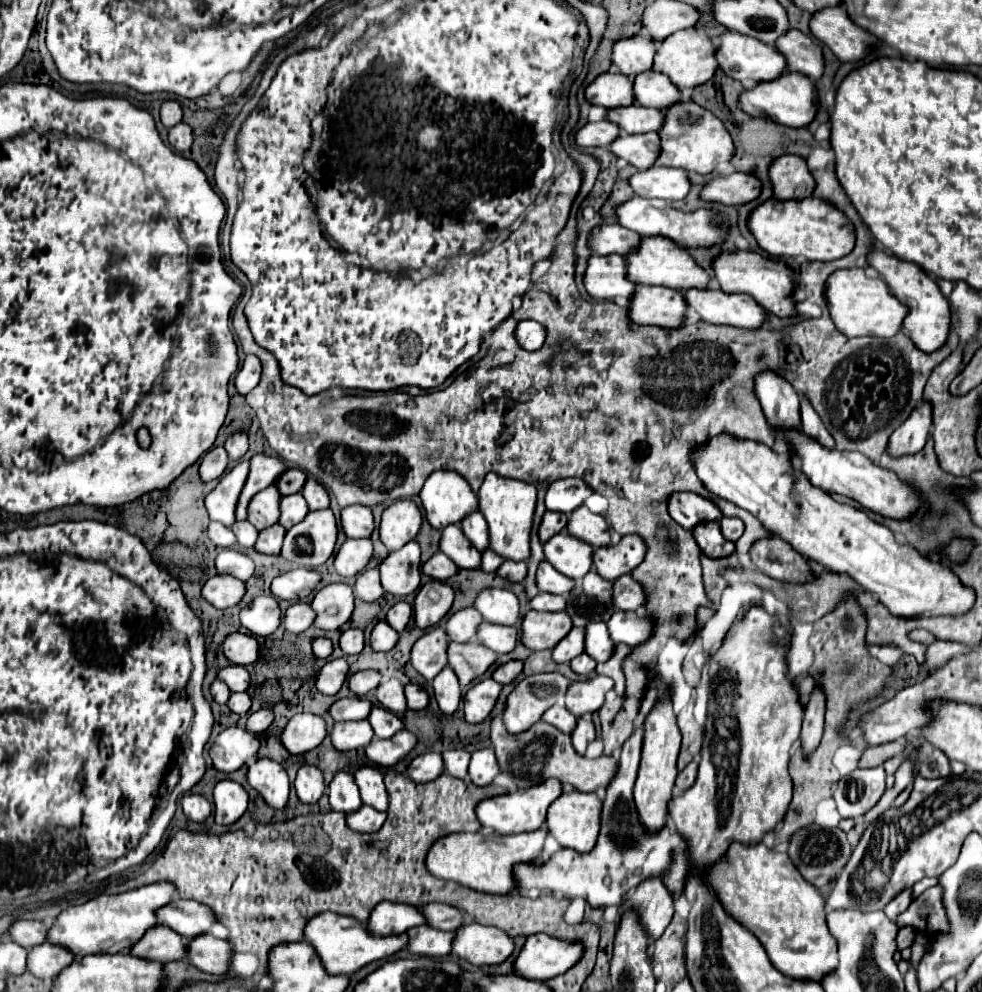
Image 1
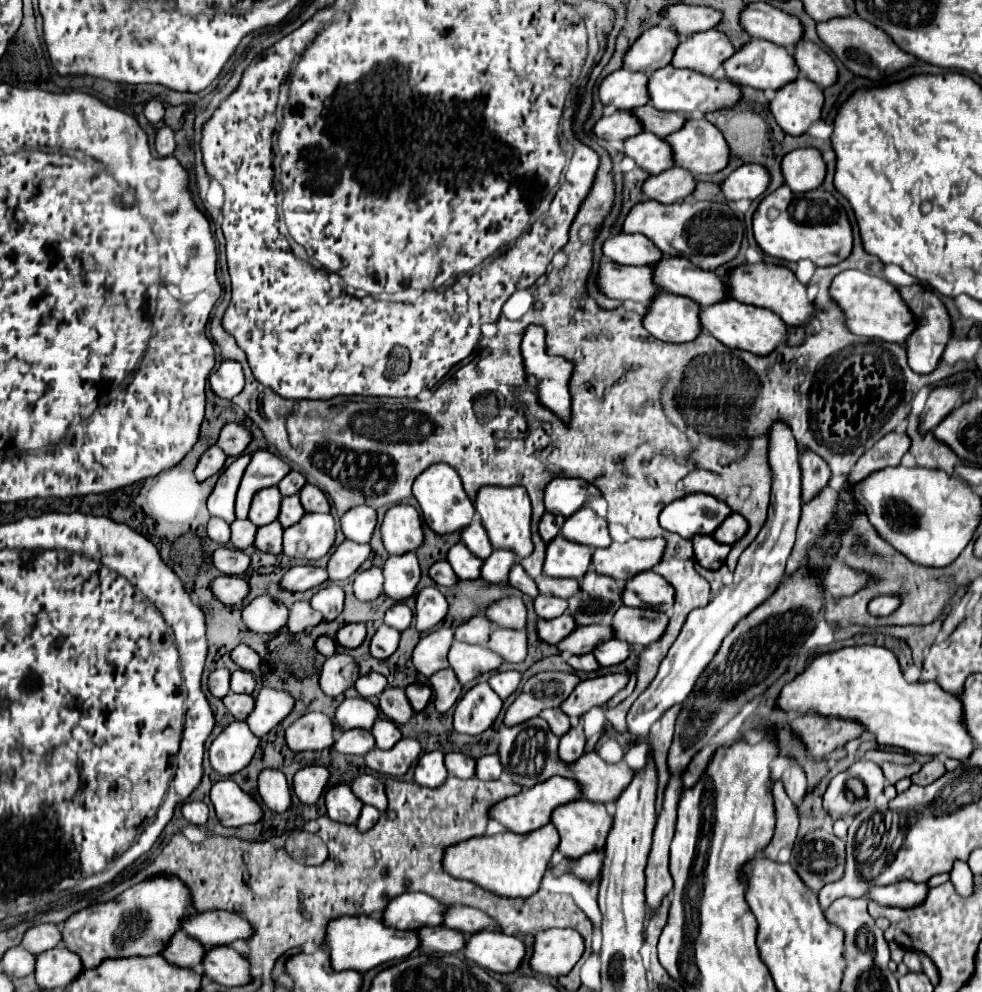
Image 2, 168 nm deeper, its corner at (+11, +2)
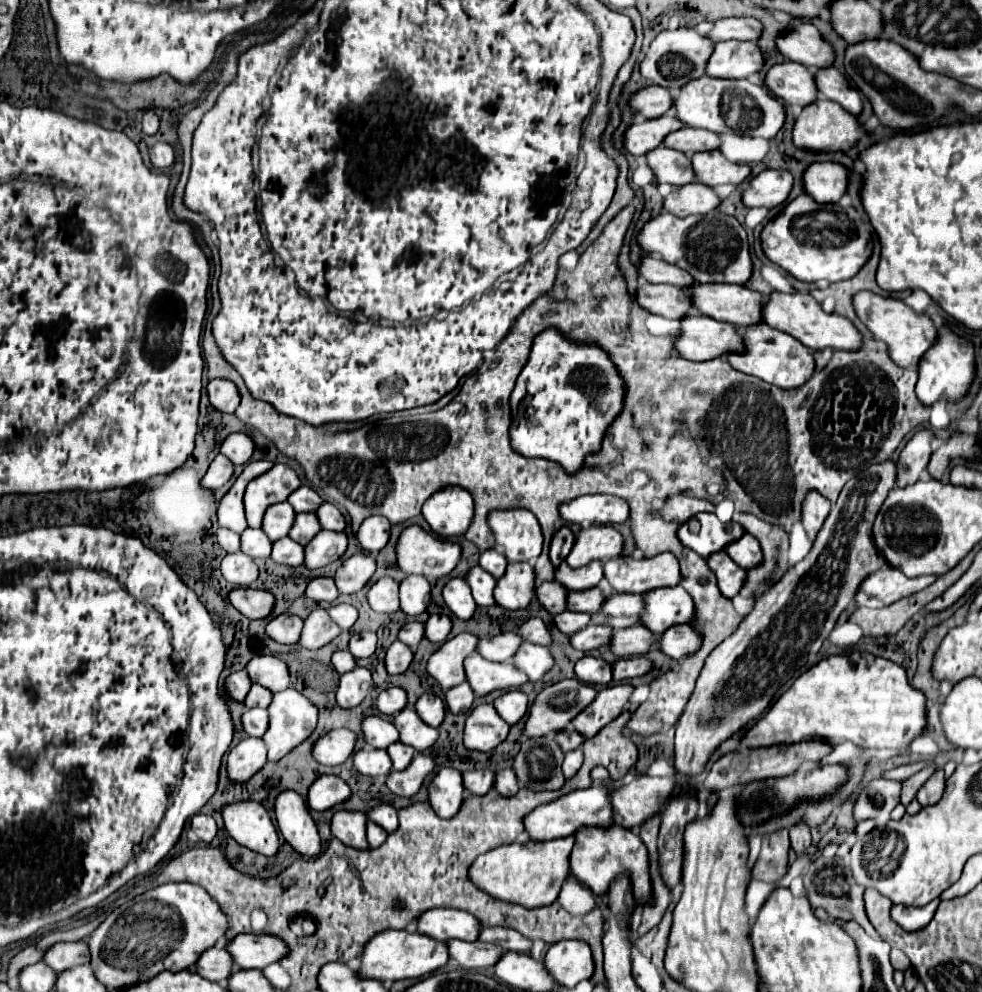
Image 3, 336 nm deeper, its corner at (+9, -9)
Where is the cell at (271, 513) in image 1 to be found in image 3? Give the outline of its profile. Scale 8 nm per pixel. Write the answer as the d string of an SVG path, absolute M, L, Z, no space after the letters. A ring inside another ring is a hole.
M276 503L266 511L262 529L266 531L270 541L278 541L282 537L288 537L294 525L294 517L296 517L296 511L292 509L290 503Z

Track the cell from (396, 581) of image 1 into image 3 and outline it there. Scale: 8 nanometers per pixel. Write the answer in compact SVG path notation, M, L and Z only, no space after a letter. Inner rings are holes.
M418 575L406 577L400 583L400 605L402 611L410 617L424 613L430 605L430 583Z

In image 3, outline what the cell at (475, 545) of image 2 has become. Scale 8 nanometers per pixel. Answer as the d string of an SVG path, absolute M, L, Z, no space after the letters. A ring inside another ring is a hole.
M488 549L480 557L480 567L484 571L488 571L496 579L500 579L506 573L506 565L508 565L508 559L500 551L496 551L496 549Z

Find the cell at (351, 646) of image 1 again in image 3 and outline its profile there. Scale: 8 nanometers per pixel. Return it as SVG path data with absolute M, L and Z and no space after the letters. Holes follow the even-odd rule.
M354 633L350 639L350 653L360 657L370 657L376 651L376 633Z

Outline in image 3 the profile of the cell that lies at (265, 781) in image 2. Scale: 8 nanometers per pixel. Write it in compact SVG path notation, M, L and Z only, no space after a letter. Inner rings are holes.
M296 791L280 793L274 811L278 829L284 835L286 843L290 843L292 849L302 857L316 857L322 849L322 841L302 795Z

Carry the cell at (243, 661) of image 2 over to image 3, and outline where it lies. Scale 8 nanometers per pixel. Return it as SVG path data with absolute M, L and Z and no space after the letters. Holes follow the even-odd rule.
M258 657L258 659L252 659L248 665L246 665L246 671L250 675L250 679L274 693L278 691L284 691L290 687L290 671L288 671L288 665L284 661L280 661L278 657Z

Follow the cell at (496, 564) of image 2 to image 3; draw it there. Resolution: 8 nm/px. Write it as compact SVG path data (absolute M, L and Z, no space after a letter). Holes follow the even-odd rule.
M510 563L506 575L496 583L494 597L504 609L518 611L526 609L534 599L536 573L530 563Z

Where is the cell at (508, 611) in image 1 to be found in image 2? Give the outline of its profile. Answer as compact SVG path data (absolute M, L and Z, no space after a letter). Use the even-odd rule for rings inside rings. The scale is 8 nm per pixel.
M506 596L502 600L492 602L486 610L484 616L502 628L524 628L526 624L526 606L520 598L516 596Z

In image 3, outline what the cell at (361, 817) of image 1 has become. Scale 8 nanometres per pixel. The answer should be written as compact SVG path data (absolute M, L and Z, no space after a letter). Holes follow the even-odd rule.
M368 821L368 843L370 847L380 847L384 841L386 841L388 833L382 831L382 827L378 827L374 821Z

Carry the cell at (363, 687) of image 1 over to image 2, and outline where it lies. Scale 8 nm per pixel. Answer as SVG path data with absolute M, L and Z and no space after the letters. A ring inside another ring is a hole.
M370 672L366 676L360 676L356 682L354 682L354 688L358 690L358 694L362 698L372 698L376 694L380 694L380 690L384 690L386 686L386 678L382 674L376 674L376 672Z

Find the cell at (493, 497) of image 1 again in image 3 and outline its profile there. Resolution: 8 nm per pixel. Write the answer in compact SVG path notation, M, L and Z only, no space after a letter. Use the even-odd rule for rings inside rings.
M494 511L488 523L496 537L496 549L502 551L510 563L534 563L538 559L542 551L542 531L530 511Z

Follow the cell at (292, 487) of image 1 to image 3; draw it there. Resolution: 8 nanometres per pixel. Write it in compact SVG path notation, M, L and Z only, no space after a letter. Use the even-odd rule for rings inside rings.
M302 485L288 497L288 503L294 507L296 513L310 513L316 511L324 503L324 499L312 487Z

